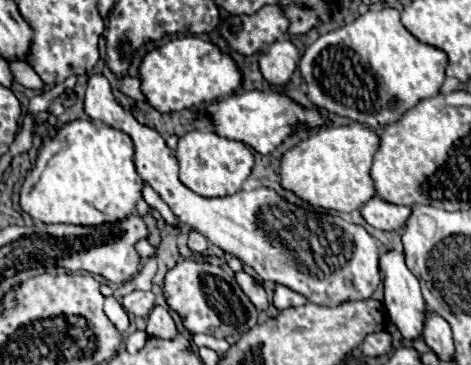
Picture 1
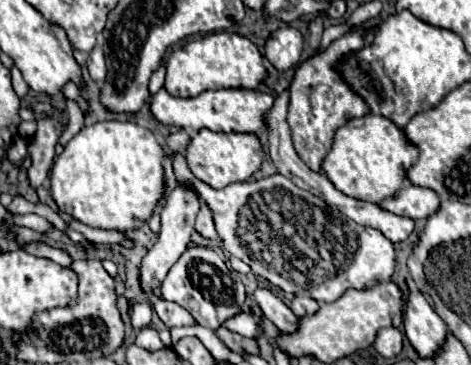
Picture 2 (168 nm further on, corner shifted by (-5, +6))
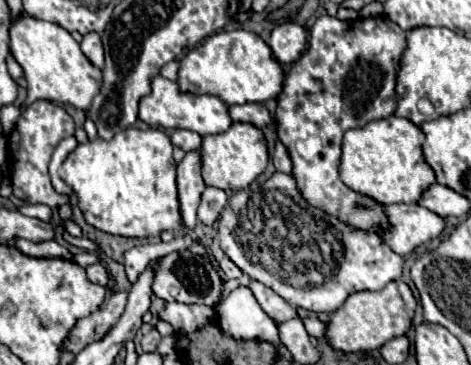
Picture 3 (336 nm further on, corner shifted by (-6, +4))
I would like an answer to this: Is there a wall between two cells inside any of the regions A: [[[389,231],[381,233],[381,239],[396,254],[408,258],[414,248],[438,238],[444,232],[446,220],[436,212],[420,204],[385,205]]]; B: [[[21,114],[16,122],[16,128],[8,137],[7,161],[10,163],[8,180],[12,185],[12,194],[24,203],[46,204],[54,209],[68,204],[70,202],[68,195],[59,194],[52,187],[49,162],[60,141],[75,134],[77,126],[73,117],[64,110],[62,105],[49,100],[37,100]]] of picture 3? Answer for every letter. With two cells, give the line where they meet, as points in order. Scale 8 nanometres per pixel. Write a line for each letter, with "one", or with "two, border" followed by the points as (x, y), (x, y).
A: one
B: one

